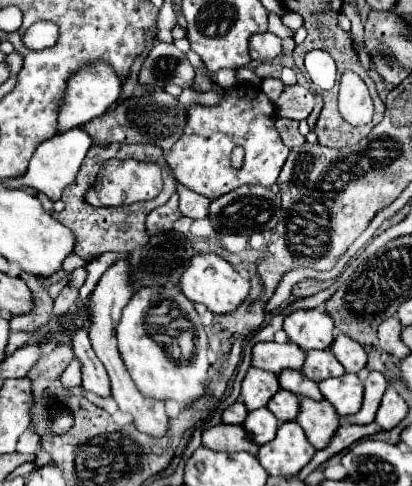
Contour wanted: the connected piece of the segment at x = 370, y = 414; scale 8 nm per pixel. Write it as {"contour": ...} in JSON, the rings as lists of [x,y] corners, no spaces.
{"contour":[[[370,372],[368,378],[364,380],[364,404],[354,418],[340,418],[340,422],[350,422],[350,424],[370,424],[378,412],[380,400],[388,388],[388,380],[384,378],[382,372]]]}

